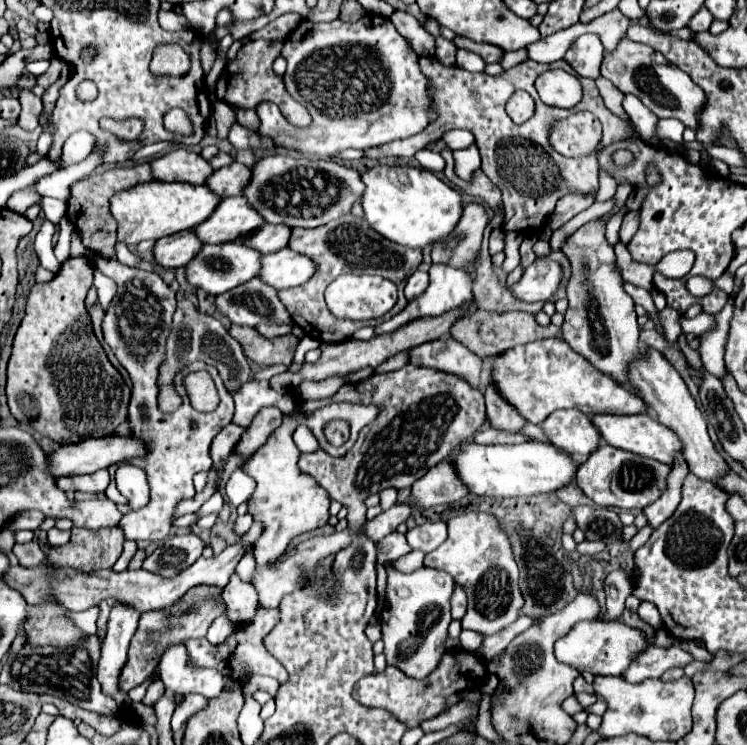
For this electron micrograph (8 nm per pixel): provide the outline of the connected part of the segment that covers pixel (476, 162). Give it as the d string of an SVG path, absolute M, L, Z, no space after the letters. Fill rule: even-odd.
M471 144L469 148L463 150L453 150L453 158L455 158L455 174L465 180L471 182L473 172L481 168L481 156L475 144Z

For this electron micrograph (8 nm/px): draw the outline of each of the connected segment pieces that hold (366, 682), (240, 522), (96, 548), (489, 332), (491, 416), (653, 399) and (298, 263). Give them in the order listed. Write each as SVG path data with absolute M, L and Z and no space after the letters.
M465 650L447 652L443 656L439 668L427 678L427 682L417 682L413 678L407 678L399 668L387 666L383 672L373 672L373 674L361 678L355 684L353 698L367 708L387 710L399 722L403 722L407 728L417 728L417 726L421 726L421 722L425 722L425 720L437 716L439 712L443 712L445 696L479 686L483 682L485 674L487 674L485 662L481 664L481 660L473 652L465 652Z
M249 514L239 516L239 518L235 520L235 524L233 524L233 532L235 532L235 536L241 538L241 534L247 534L247 528L251 528L251 524L253 524L253 520L251 520Z
M73 526L69 544L51 548L47 560L57 566L71 566L84 572L111 569L123 552L123 542L125 536L119 526L95 532Z
M475 310L467 318L461 318L451 326L451 336L457 342L463 342L463 346L467 346L479 358L487 358L487 356L495 356L497 352L505 352L513 346L519 346L519 344L529 344L529 342L543 340L543 338L561 338L561 330L557 326L537 324L535 316L529 312Z
M489 384L485 390L485 404L487 404L487 420L491 428L505 430L511 434L519 434L525 428L525 418L519 418L515 408L511 408L499 394L497 390Z
M649 348L649 358L645 358L645 354L641 350L641 358L631 364L629 380L643 394L645 402L655 410L659 422L663 422L667 428L671 428L675 434L679 434L679 440L683 442L683 456L689 464L689 470L695 476L714 482L719 481L723 474L730 471L727 462L717 454L717 450L707 434L707 422L705 422L703 414L699 412L699 408L695 406L695 400L691 398L683 378L657 350Z
M281 248L279 252L263 256L259 280L267 282L275 290L293 288L307 282L315 272L315 264L309 258L293 252L291 248Z

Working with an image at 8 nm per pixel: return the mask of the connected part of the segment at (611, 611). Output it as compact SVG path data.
M623 570L611 572L605 578L605 594L607 594L607 614L605 620L617 620L621 618L621 612L625 608L625 598L631 594L631 576Z

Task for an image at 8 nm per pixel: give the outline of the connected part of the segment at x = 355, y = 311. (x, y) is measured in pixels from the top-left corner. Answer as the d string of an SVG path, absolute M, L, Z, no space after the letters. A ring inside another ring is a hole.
M343 274L331 286L325 290L325 300L329 310L339 318L351 318L351 320L369 320L379 318L385 312L389 312L397 302L397 286L393 282L387 282L379 276L353 276ZM357 290L357 294L355 294Z

